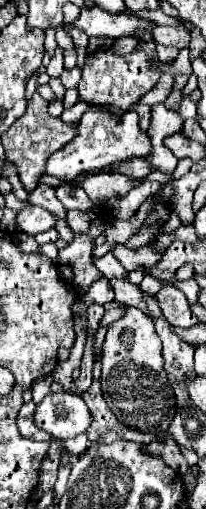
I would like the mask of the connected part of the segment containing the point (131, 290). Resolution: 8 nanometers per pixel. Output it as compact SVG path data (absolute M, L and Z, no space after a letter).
M112 279L110 285L112 285L114 293L116 293L116 301L118 301L118 303L126 303L126 305L132 305L132 307L136 305L138 309L142 309L144 313L148 313L146 303L142 301L140 289L138 289L136 285L132 285L132 283L128 283L128 281L120 281L120 279Z

